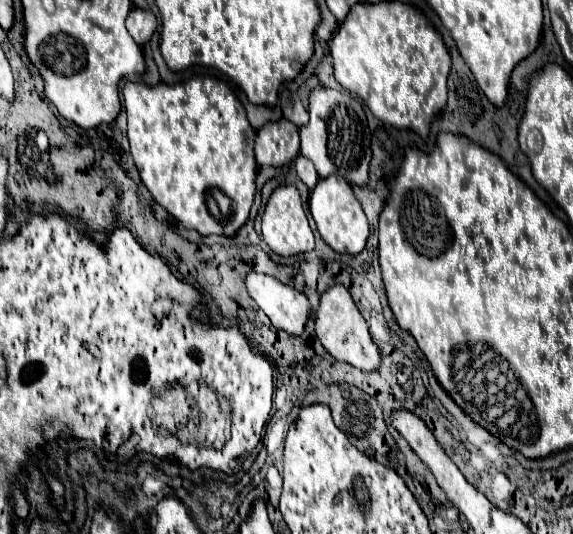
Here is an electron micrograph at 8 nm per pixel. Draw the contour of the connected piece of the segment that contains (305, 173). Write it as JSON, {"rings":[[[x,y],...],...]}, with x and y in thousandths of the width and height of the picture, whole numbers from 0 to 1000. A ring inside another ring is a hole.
{"rings":[[[518,290],[515,316],[518,316],[522,335],[525,335],[525,339],[529,339],[529,343],[532,343],[539,354],[546,354],[546,350],[553,346],[557,328],[553,328],[553,320],[550,320],[550,313],[546,313],[546,305],[543,305],[539,298],[532,298],[529,290]]]}

